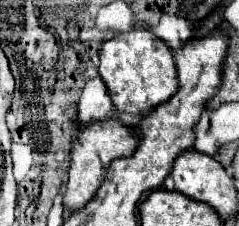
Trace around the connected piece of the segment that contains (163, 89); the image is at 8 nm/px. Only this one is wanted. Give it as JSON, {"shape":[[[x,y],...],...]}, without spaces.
{"shape":[[[132,29],[102,43],[98,71],[108,87],[114,107],[124,113],[146,115],[178,91],[174,55],[170,47],[166,47],[166,43],[160,41],[150,29]]]}

